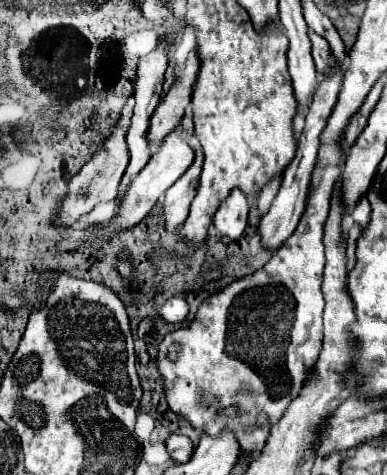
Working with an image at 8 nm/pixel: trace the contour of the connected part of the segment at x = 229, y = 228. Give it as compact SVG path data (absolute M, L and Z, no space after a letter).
M235 189L215 213L213 225L215 225L217 233L229 237L231 241L239 239L245 229L245 223L247 223L247 211L249 211L247 197L243 197L243 193L239 193L239 189Z

